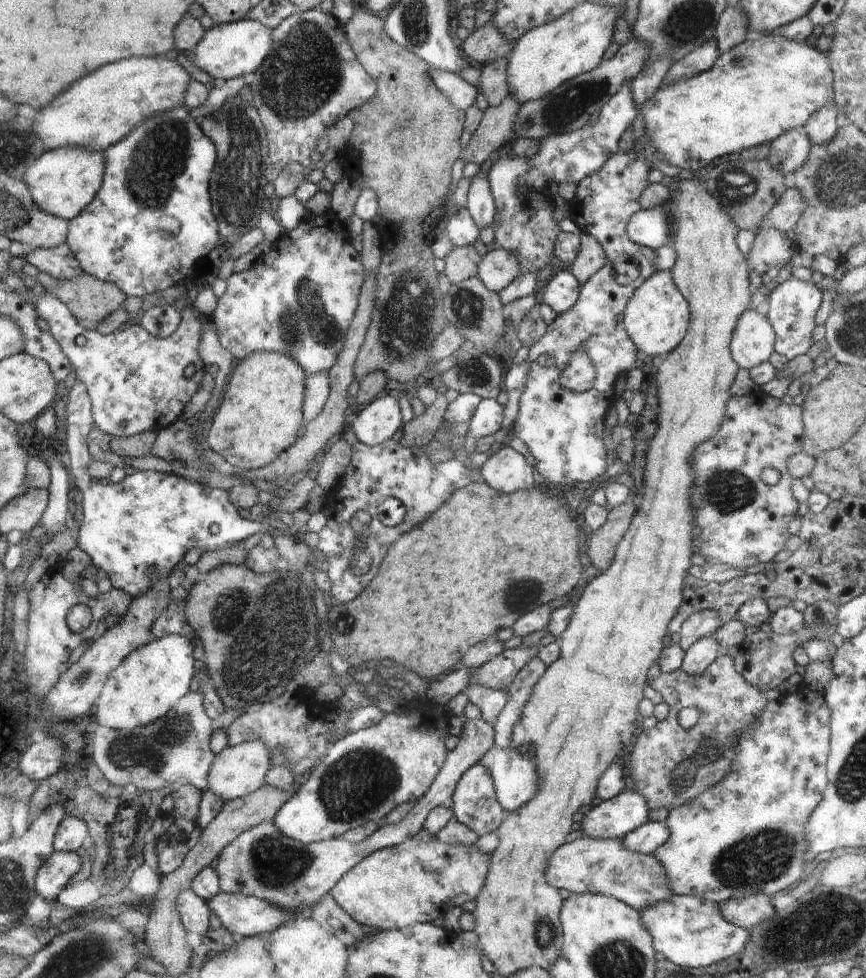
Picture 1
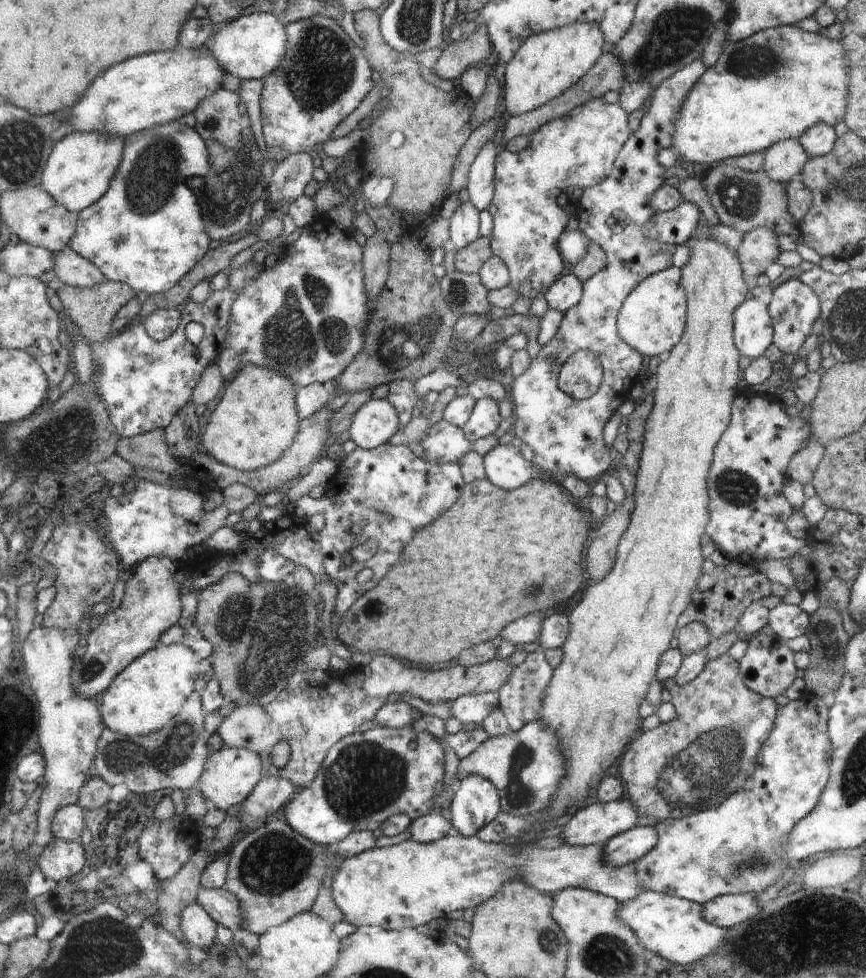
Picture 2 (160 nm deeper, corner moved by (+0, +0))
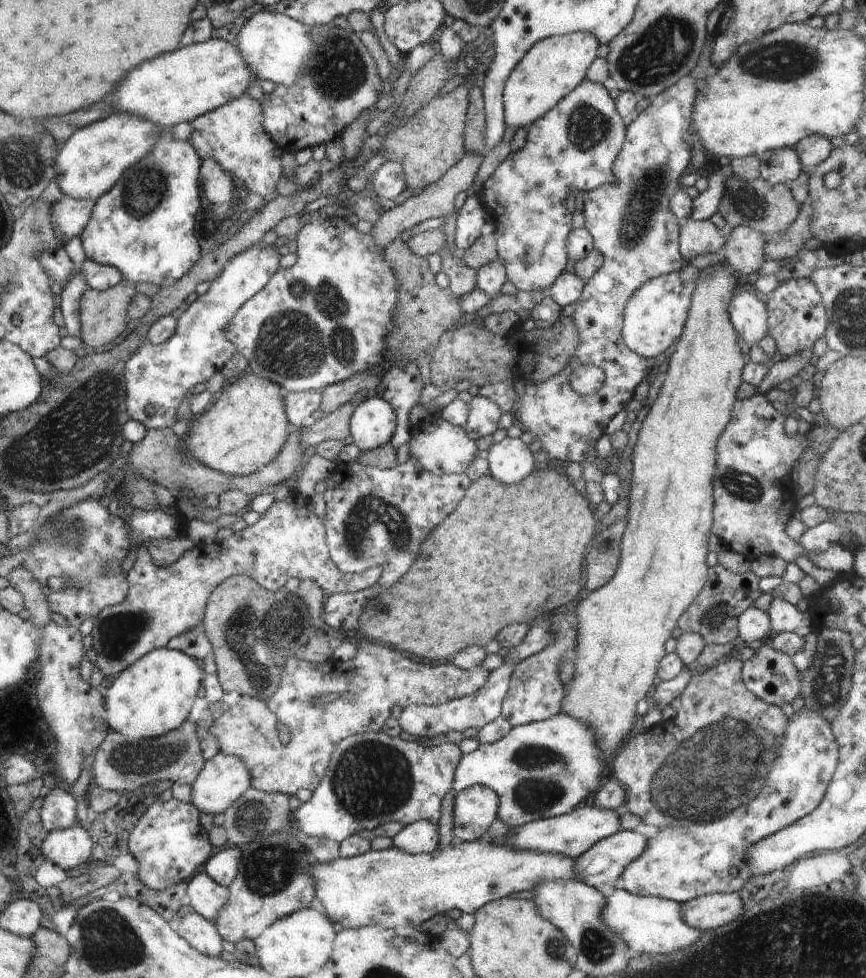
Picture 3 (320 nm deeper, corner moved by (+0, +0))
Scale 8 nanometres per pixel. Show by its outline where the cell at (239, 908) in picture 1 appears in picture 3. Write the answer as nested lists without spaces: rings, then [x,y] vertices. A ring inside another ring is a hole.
[[[196,872],[187,883],[187,903],[205,919],[213,921],[229,900],[229,890],[210,875]]]

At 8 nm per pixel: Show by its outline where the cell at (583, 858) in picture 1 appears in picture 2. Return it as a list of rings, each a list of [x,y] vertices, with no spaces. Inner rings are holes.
[[[455,832],[431,843],[417,843],[409,839],[389,847],[374,847],[344,859],[334,870],[331,895],[343,914],[342,921],[357,927],[378,925],[386,930],[401,931],[427,925],[430,920],[447,917],[456,910],[476,909],[492,899],[507,883],[516,880],[552,896],[559,890],[574,887],[608,895],[619,903],[631,901],[644,891],[635,863],[623,867],[610,865],[605,860],[602,846],[573,847],[565,844],[552,849],[536,848],[534,845],[524,847],[516,842],[510,845],[506,842],[485,842],[476,835],[465,837]]]

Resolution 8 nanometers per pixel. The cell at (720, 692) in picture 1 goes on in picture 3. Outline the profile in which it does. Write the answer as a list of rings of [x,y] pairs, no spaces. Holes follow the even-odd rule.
[[[727,657],[721,660],[714,667],[708,668],[706,672],[702,674],[694,674],[691,676],[686,690],[682,692],[680,696],[680,708],[678,708],[678,714],[674,719],[669,721],[661,721],[658,724],[654,724],[646,732],[640,732],[629,738],[629,740],[622,746],[620,754],[617,754],[616,760],[612,763],[614,766],[614,777],[618,778],[624,788],[628,790],[628,802],[626,802],[626,811],[639,816],[642,819],[642,823],[652,828],[686,828],[688,824],[698,822],[712,822],[712,820],[718,820],[726,814],[730,814],[734,808],[738,808],[740,804],[748,804],[752,798],[758,796],[760,788],[764,786],[765,769],[772,766],[772,760],[776,756],[776,748],[778,748],[779,740],[782,739],[784,732],[787,728],[787,717],[783,714],[780,707],[776,704],[767,704],[764,700],[757,698],[746,689],[741,678],[741,672],[743,661],[732,657]]]

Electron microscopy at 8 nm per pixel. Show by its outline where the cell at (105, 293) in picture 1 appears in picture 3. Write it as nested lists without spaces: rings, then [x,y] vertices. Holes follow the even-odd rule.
[[[122,280],[119,284],[107,290],[87,289],[80,297],[80,317],[82,330],[82,341],[84,342],[85,351],[100,349],[112,340],[116,340],[128,326],[126,320],[126,310],[129,310],[128,304],[131,304],[132,298],[137,291],[135,284]]]

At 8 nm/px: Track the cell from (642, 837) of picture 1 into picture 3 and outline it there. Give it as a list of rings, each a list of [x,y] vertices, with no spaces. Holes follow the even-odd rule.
[[[622,830],[592,846],[587,853],[576,859],[576,880],[595,887],[607,898],[615,888],[619,887],[620,879],[627,867],[644,853],[646,846],[648,846],[646,836],[638,832]]]

